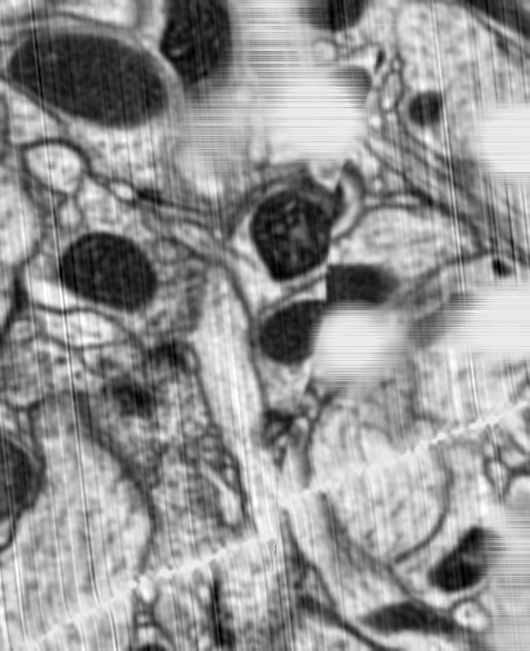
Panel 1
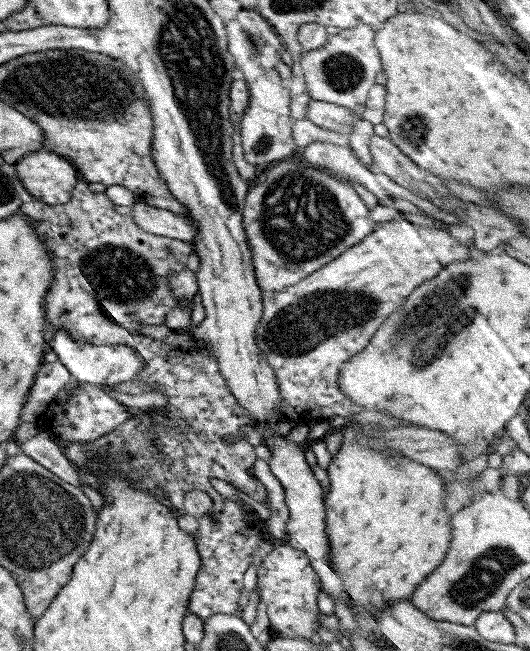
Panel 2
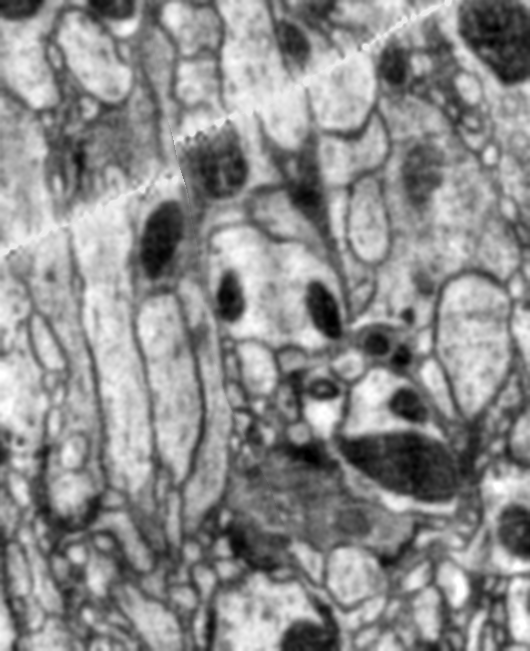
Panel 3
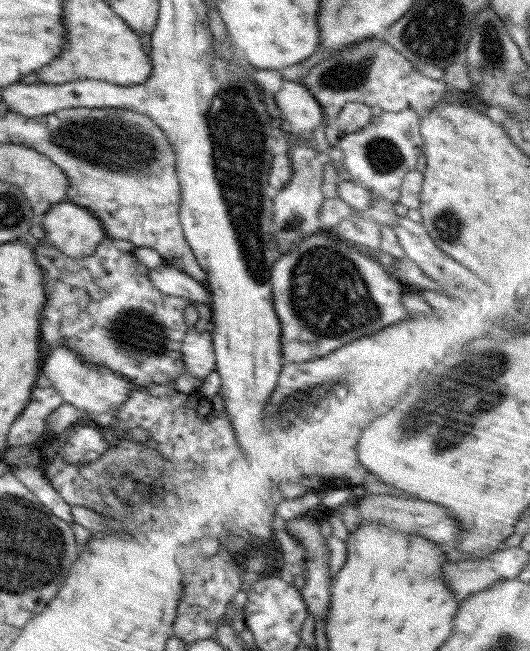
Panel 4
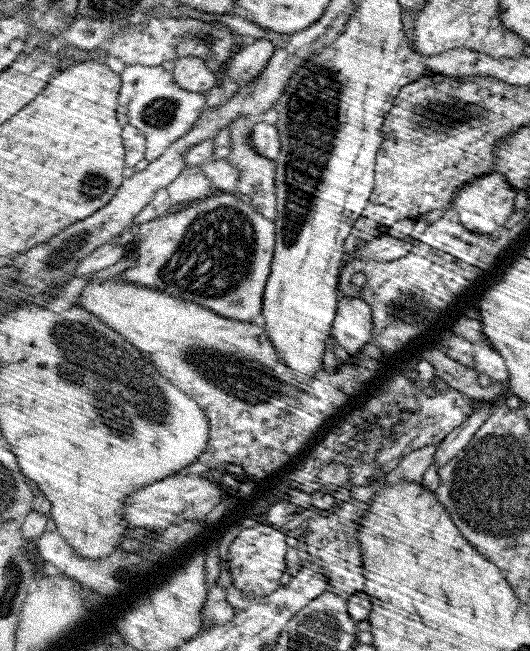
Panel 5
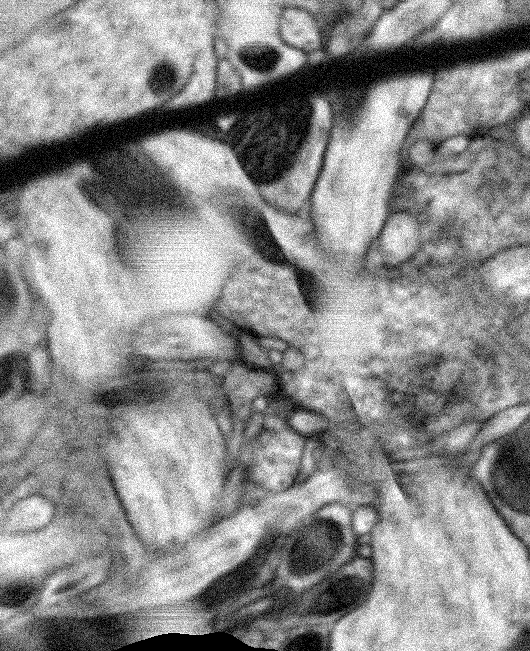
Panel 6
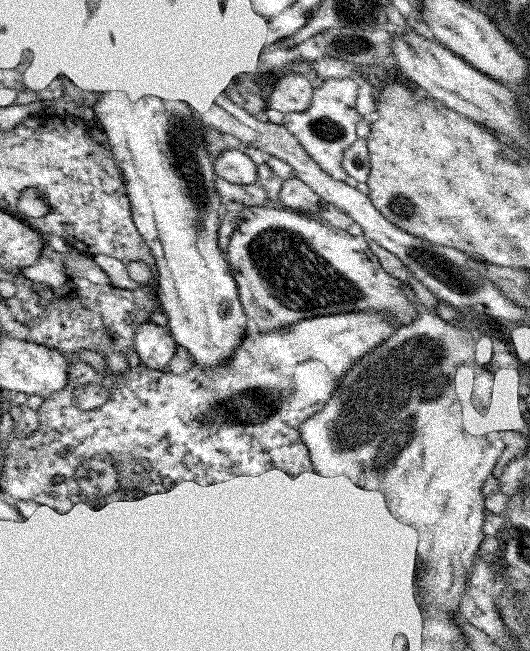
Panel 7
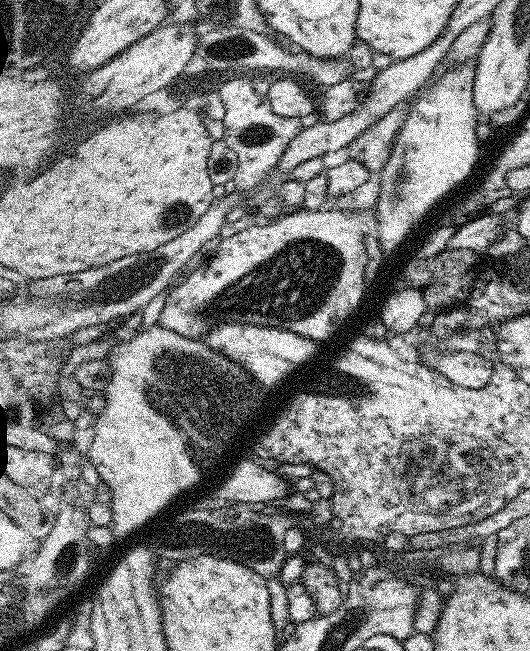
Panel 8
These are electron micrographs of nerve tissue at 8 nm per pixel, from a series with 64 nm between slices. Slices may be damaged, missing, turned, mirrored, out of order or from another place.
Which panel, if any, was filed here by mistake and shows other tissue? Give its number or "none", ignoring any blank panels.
3

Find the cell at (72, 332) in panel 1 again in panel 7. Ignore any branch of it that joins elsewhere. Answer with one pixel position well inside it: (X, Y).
(14, 365)

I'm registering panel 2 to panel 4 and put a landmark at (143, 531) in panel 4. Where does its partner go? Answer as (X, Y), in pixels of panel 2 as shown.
(158, 493)

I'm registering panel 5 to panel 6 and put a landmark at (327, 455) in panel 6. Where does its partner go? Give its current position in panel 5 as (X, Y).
(311, 545)

